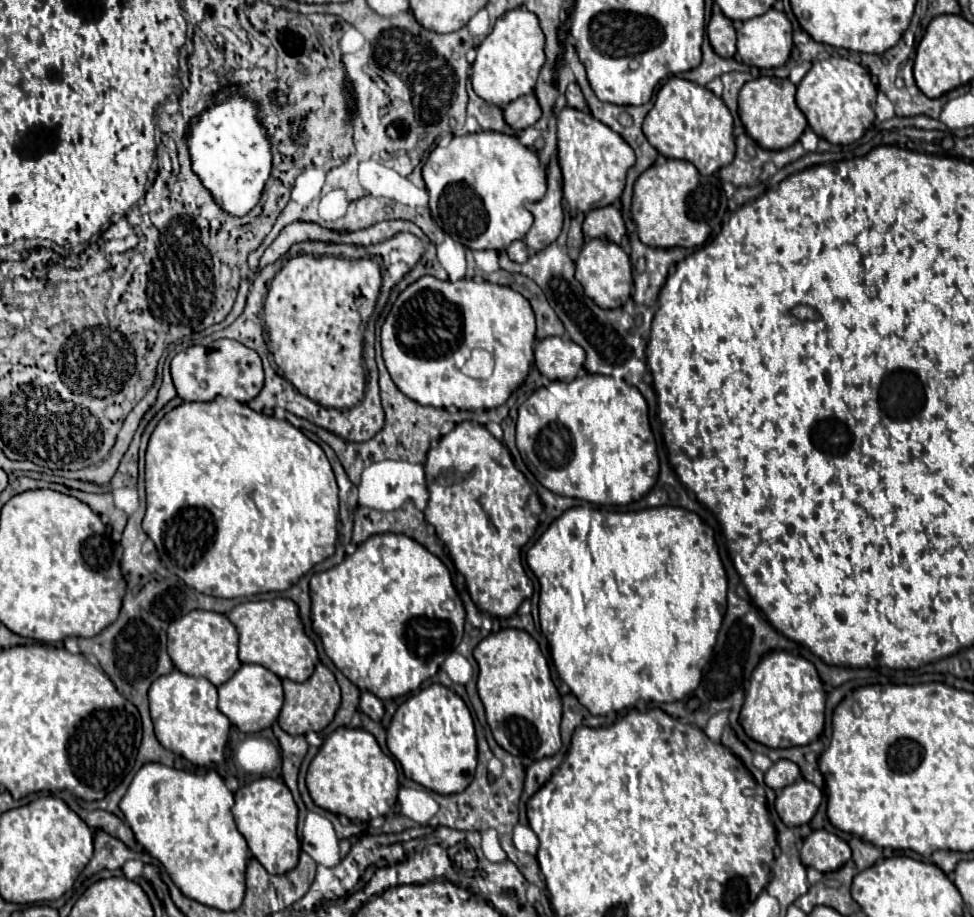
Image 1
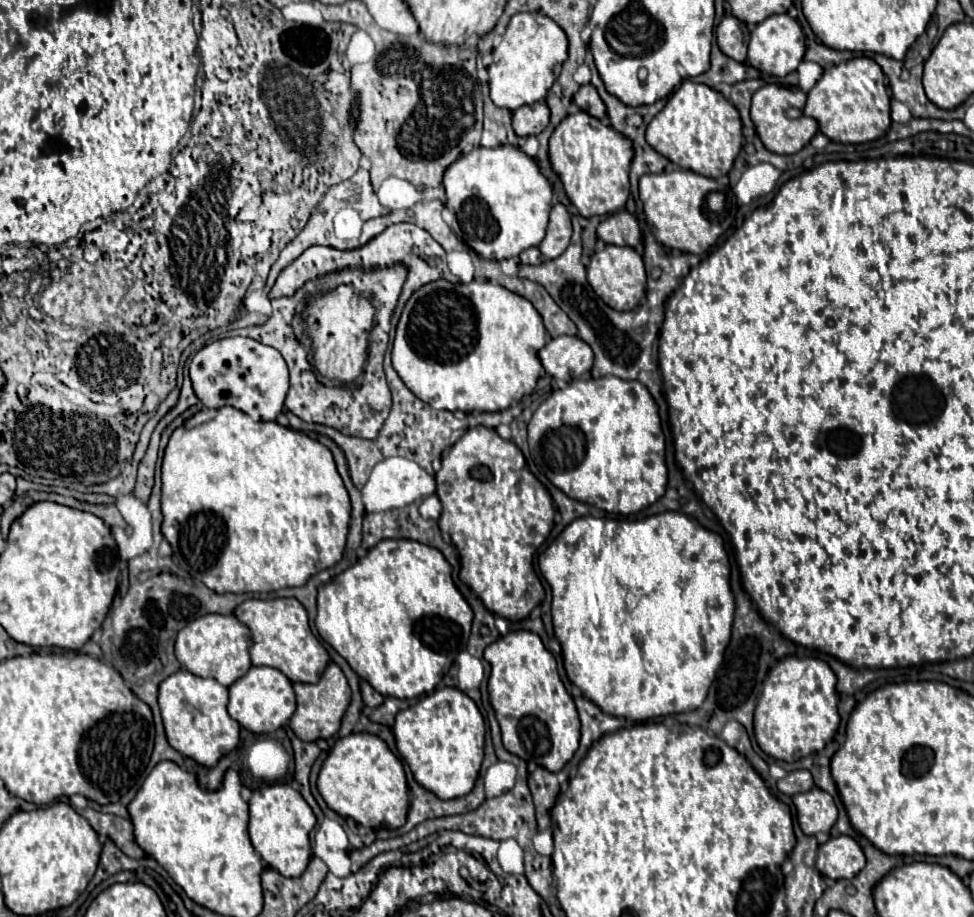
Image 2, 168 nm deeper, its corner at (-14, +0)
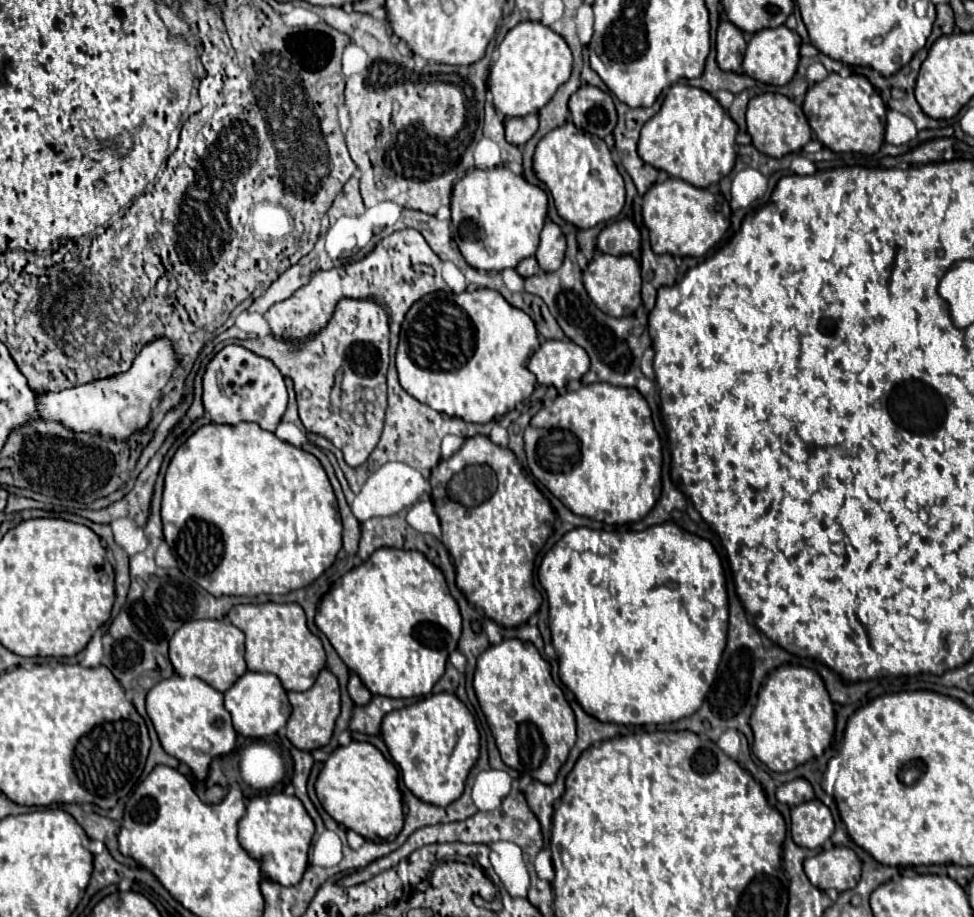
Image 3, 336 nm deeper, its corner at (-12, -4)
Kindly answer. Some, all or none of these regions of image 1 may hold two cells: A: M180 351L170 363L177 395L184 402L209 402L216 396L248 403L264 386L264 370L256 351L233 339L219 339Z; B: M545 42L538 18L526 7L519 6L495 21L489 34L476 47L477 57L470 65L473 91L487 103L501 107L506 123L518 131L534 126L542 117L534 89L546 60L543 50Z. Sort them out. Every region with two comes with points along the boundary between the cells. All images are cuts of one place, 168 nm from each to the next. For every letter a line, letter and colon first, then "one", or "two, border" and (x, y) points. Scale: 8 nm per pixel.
A: one
B: two, border (533, 92), (522, 94), (515, 98), (504, 110)

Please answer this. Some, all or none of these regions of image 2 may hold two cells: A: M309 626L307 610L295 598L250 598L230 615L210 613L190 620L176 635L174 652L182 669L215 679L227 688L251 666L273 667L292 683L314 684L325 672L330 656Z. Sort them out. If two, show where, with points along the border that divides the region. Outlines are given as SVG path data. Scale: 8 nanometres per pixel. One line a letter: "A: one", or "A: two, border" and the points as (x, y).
A: two, border (232, 614), (248, 629), (251, 638), (248, 651), (252, 665)

